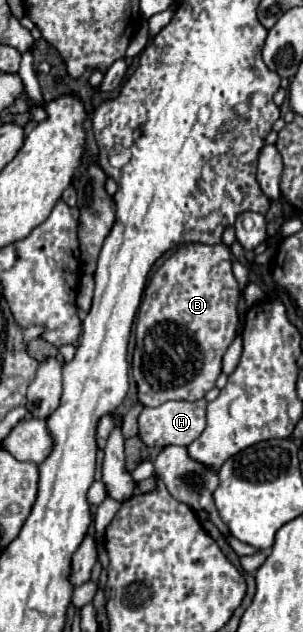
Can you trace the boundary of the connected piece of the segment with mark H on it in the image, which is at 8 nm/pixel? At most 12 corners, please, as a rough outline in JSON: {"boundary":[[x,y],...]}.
{"boundary":[[206,400],[144,407],[148,446],[188,446],[206,426]]}

